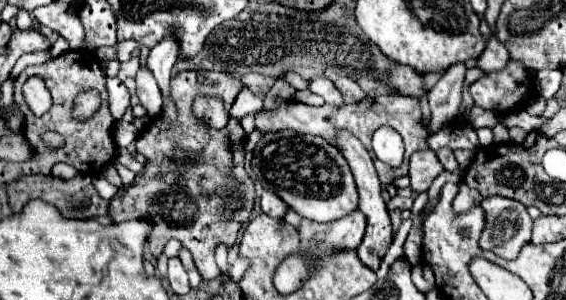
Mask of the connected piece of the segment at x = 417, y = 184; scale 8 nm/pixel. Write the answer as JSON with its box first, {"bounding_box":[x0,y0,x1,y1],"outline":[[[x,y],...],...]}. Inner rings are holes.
{"bounding_box":[410,151,444,193],"outline":[[[416,151],[410,157],[410,181],[412,181],[412,189],[416,193],[424,193],[430,189],[432,181],[444,171],[444,167],[440,165],[440,161],[436,159],[434,151]]]}

